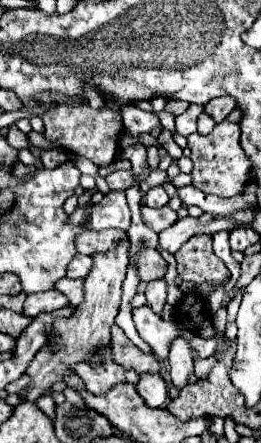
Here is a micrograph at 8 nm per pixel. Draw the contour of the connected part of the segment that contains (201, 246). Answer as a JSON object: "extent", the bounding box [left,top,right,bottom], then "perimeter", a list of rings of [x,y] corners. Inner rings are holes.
{"extent":[175,235,231,291],"perimeter":[[[197,235],[189,239],[175,255],[177,259],[177,273],[183,281],[193,281],[195,287],[203,283],[211,283],[211,291],[215,287],[229,281],[231,273],[225,267],[225,263],[213,253],[211,237],[209,235]]]}

